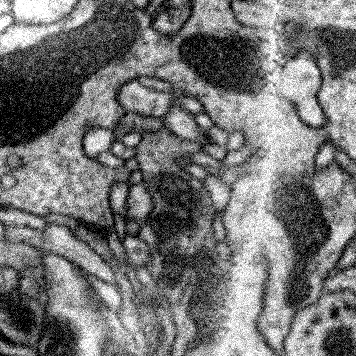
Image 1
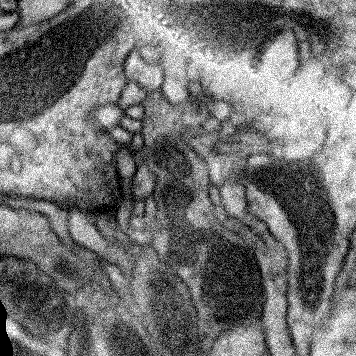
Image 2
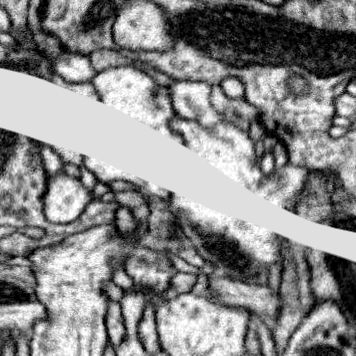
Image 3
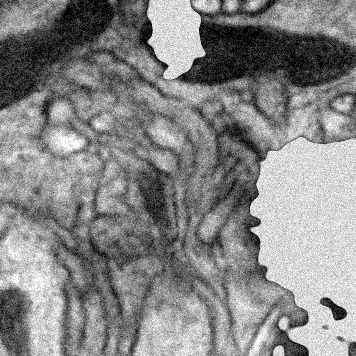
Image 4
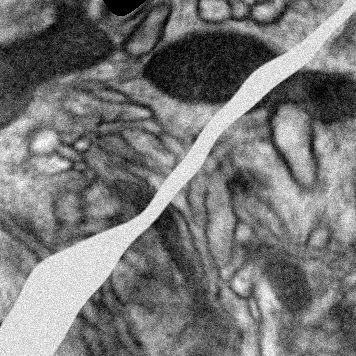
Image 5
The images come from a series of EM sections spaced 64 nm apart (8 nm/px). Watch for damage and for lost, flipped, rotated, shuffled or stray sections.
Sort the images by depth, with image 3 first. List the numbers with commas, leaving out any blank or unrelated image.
3, 4, 5, 1, 2

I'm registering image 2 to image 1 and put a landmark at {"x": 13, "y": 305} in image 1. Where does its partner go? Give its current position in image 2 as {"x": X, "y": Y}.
{"x": 33, "y": 295}

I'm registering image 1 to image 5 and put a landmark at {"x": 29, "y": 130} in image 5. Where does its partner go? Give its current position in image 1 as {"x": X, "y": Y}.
{"x": 76, "y": 128}

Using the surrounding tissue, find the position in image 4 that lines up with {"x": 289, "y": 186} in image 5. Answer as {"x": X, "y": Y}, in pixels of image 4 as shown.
{"x": 267, "y": 130}

